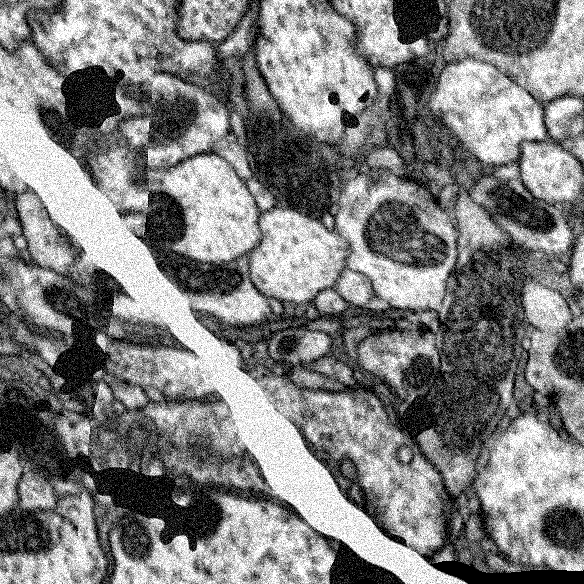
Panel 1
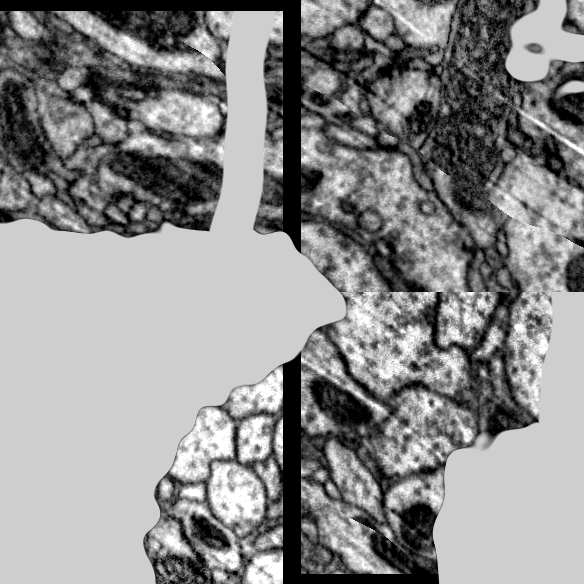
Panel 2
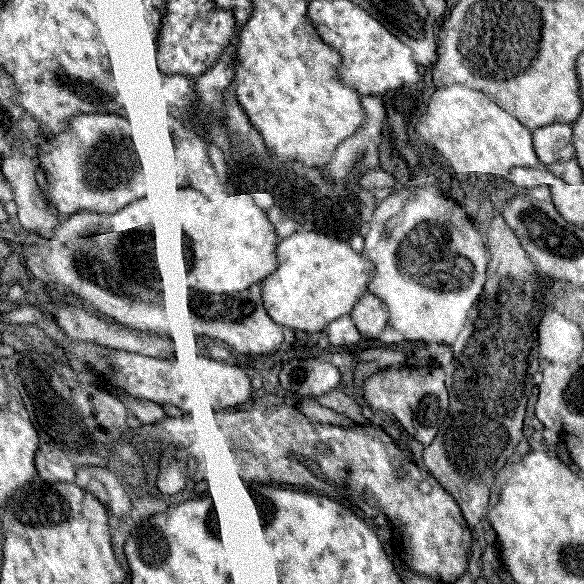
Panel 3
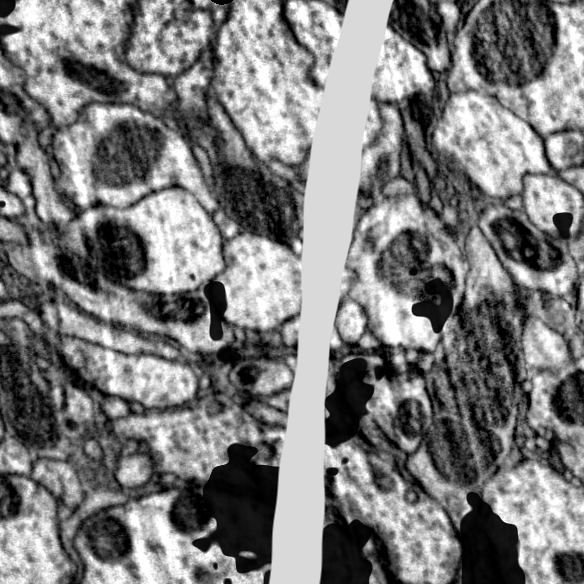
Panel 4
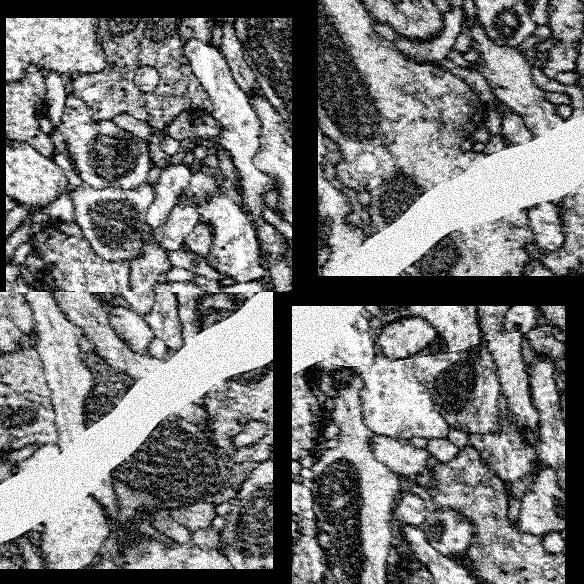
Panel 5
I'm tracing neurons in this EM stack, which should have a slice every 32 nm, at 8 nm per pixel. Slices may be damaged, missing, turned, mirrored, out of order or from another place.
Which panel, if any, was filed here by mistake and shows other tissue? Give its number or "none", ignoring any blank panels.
5

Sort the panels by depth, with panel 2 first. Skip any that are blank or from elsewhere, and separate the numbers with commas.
2, 1, 3, 4

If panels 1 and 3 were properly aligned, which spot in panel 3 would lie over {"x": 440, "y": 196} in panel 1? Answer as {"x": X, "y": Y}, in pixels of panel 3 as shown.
{"x": 475, "y": 216}

